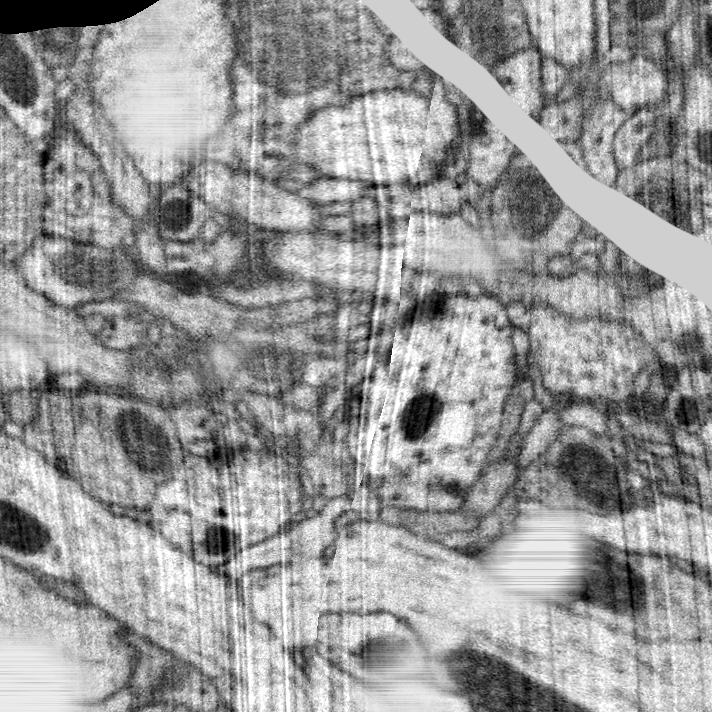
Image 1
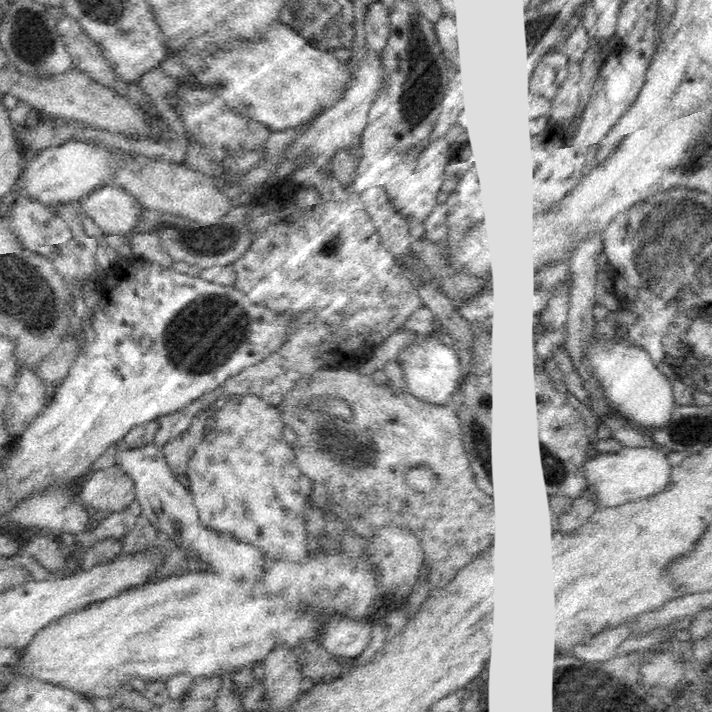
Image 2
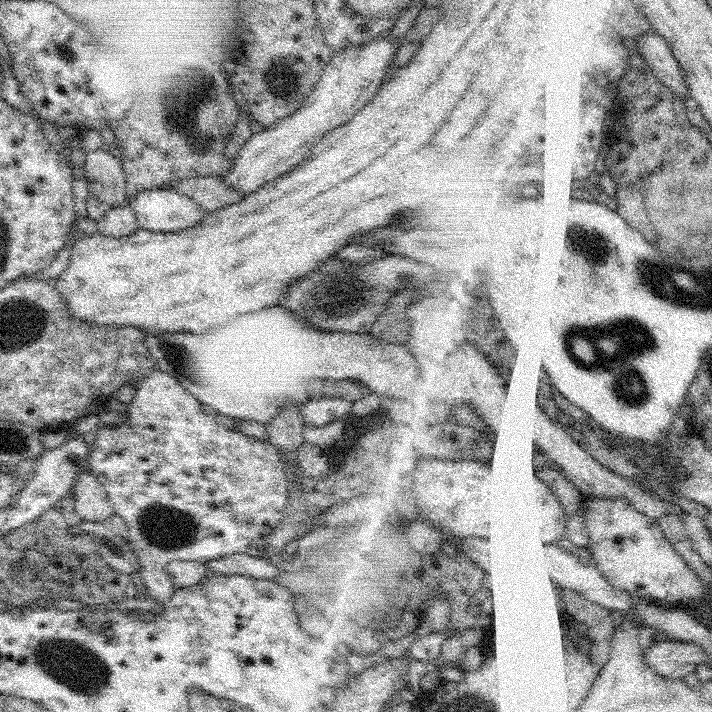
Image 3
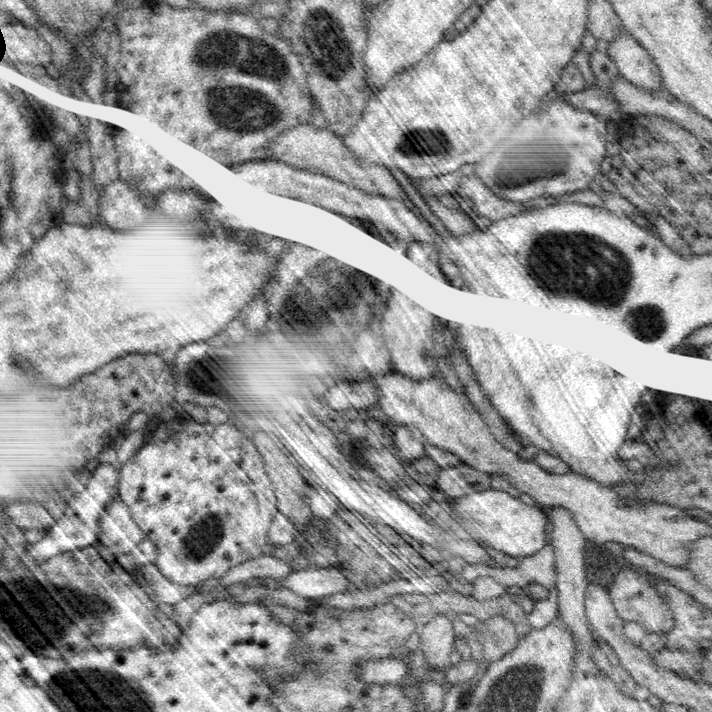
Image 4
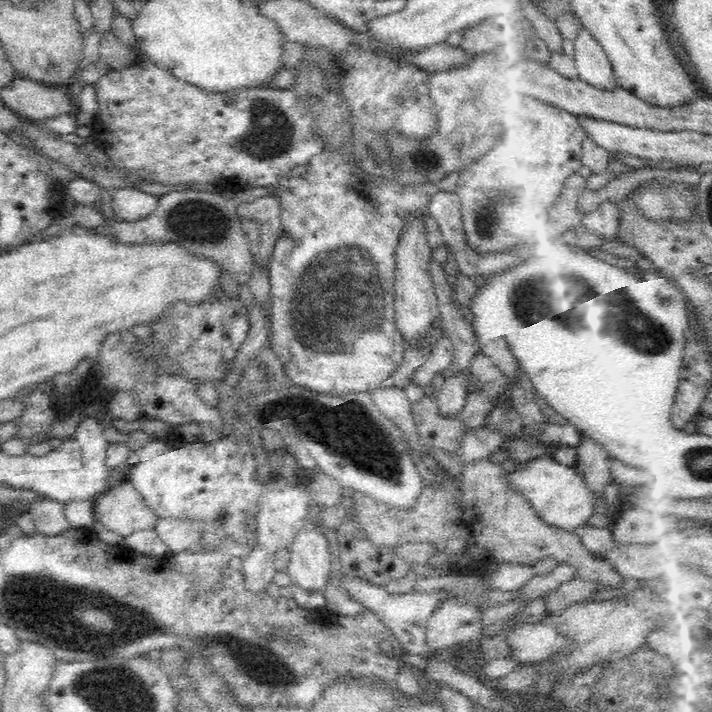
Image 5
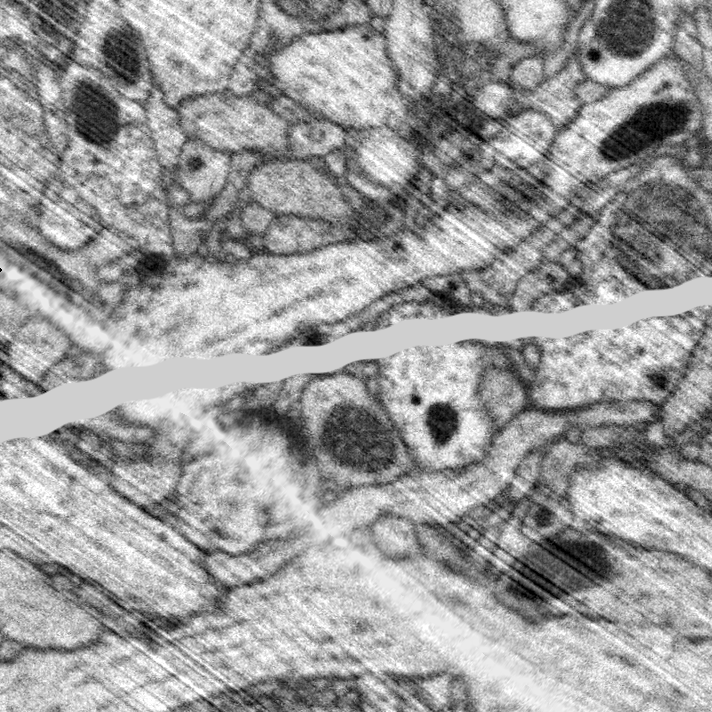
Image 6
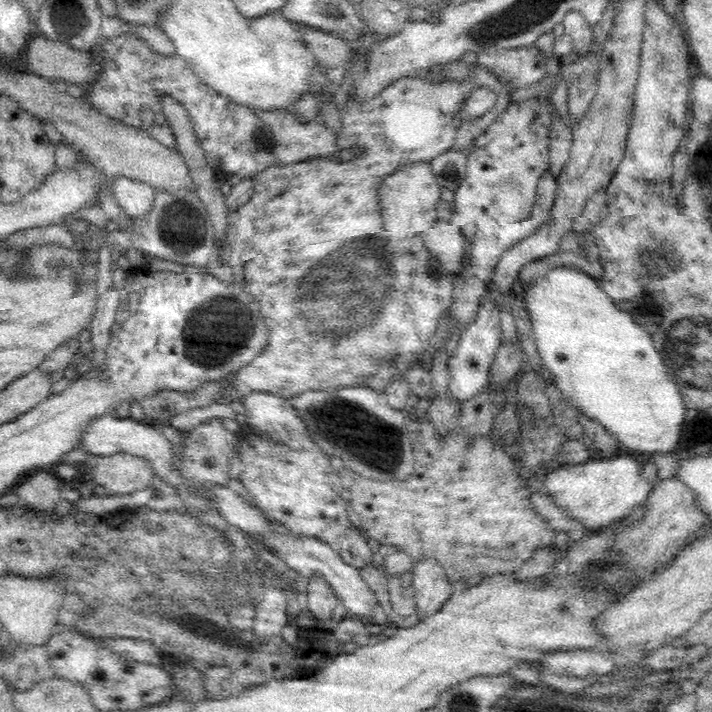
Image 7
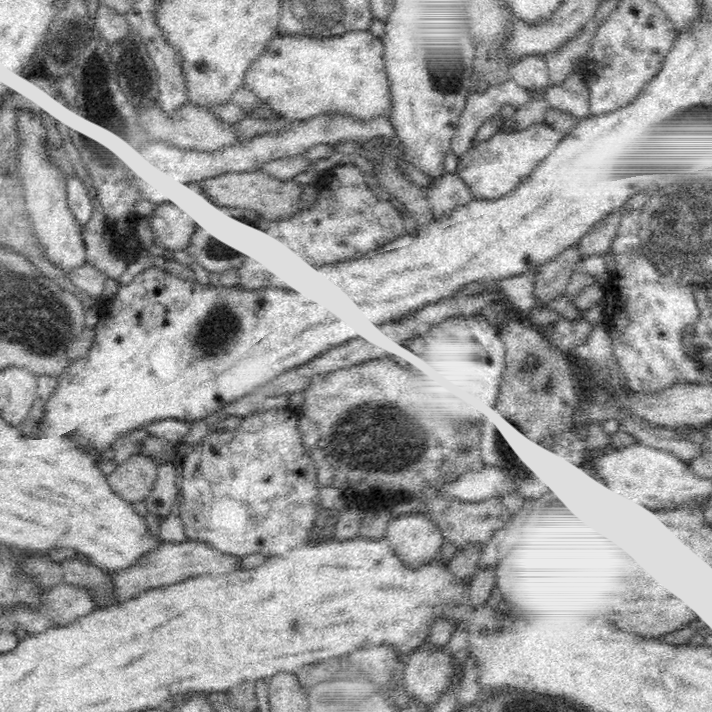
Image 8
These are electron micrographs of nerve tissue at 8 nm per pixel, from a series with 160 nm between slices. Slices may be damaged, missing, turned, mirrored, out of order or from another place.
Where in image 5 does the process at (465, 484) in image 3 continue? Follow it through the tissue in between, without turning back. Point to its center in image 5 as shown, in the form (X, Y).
(559, 493)

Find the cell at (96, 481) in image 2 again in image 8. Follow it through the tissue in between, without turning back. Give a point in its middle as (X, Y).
(136, 478)

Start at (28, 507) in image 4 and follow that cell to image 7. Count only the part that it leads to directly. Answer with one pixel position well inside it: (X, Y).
(41, 492)

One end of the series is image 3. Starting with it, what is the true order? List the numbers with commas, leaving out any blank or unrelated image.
3, 4, 5, 7, 2, 8, 6, 1

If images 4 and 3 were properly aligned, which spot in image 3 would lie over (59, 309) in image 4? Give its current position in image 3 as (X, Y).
(67, 290)

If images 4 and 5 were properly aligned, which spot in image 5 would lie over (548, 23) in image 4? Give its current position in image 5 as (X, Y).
(528, 33)

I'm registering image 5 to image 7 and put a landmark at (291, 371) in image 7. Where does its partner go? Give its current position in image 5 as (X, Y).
(286, 376)

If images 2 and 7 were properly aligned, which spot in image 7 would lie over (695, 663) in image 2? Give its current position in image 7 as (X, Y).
(693, 701)

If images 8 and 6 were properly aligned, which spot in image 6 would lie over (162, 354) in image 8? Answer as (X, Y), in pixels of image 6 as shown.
(176, 317)

